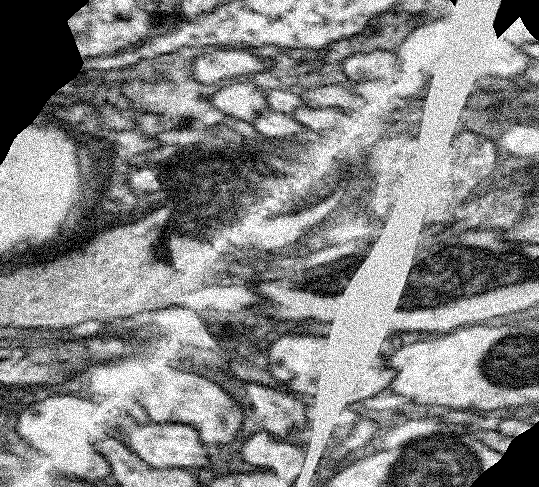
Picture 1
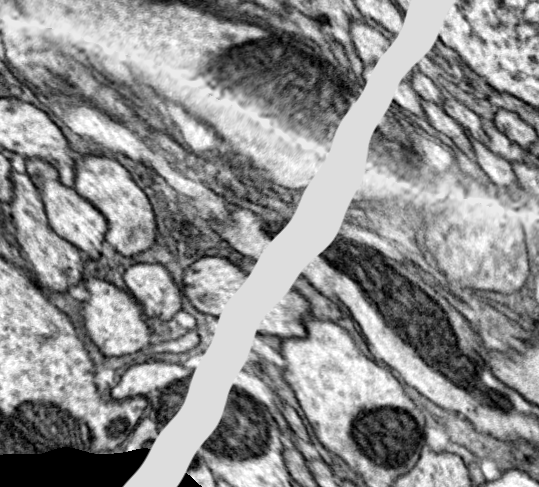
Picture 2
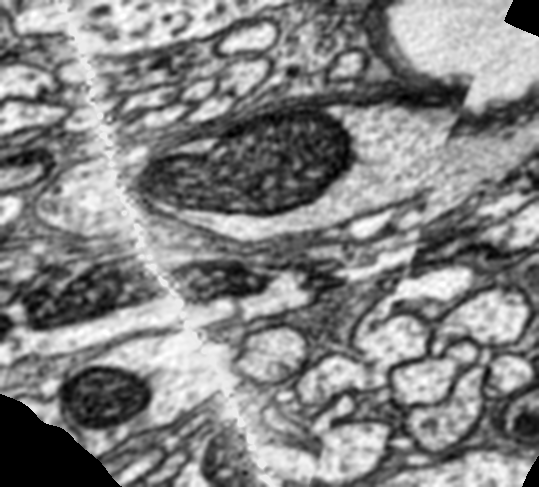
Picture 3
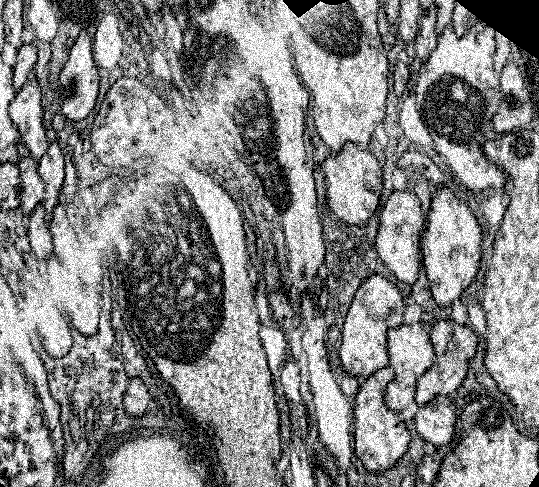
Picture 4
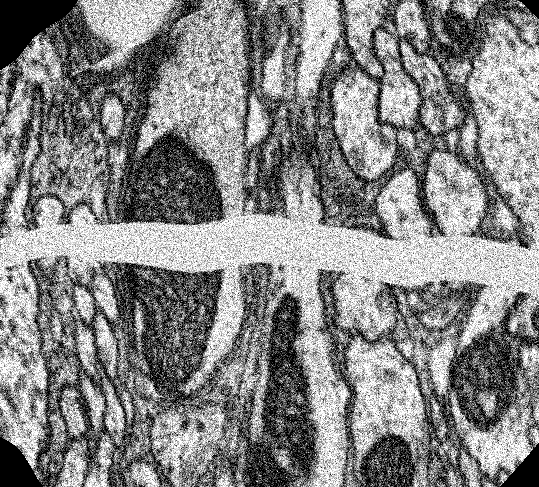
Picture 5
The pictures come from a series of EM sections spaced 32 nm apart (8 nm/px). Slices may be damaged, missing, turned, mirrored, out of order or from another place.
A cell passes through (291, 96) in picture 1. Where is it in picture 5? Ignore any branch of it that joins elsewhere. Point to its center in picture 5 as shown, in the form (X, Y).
(83, 298)

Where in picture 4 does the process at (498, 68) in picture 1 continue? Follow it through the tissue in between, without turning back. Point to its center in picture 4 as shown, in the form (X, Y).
(25, 105)

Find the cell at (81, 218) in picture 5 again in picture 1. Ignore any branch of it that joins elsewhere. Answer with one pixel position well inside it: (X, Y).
(247, 101)

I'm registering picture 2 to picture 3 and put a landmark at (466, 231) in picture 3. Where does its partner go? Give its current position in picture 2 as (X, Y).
(76, 66)

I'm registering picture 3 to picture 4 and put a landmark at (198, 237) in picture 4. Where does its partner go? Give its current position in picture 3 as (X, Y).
(228, 201)

